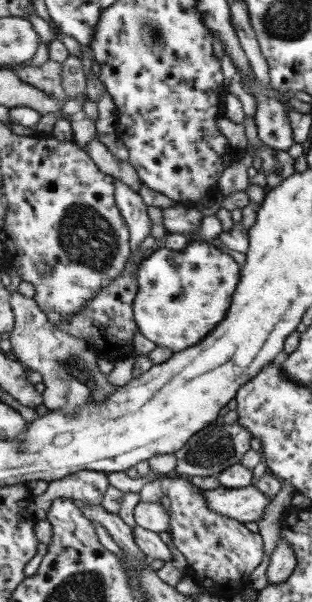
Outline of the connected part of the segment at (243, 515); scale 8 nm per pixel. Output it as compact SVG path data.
M219 486L214 490L204 490L204 497L212 511L242 523L262 522L266 506L270 504L270 498L256 486L240 489Z

